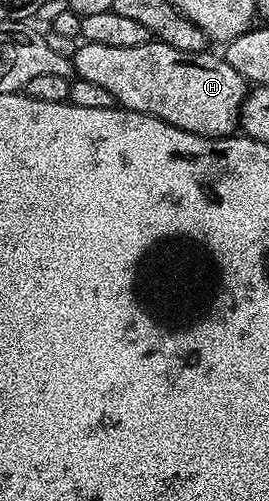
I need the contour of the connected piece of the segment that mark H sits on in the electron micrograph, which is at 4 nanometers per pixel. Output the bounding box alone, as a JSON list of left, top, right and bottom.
[73,42,249,136]

